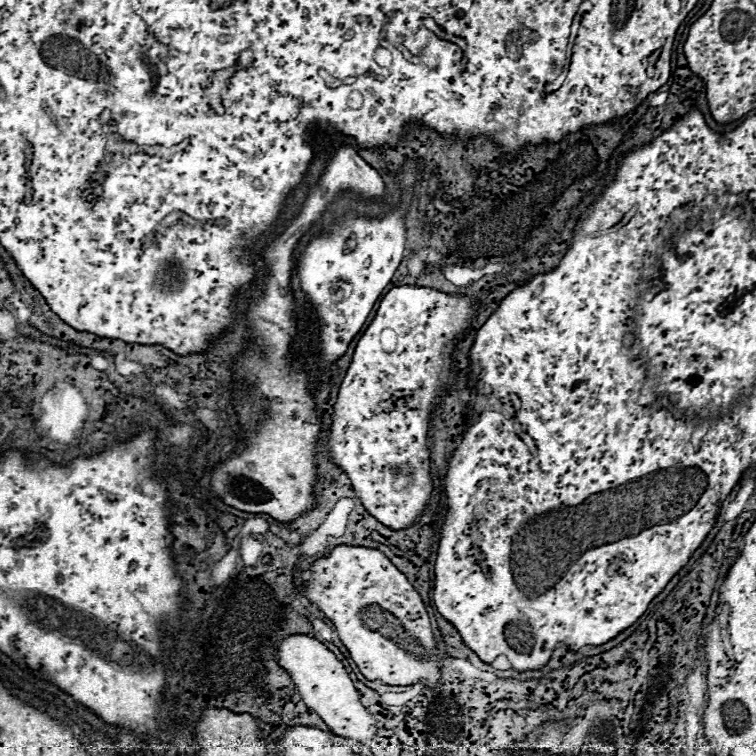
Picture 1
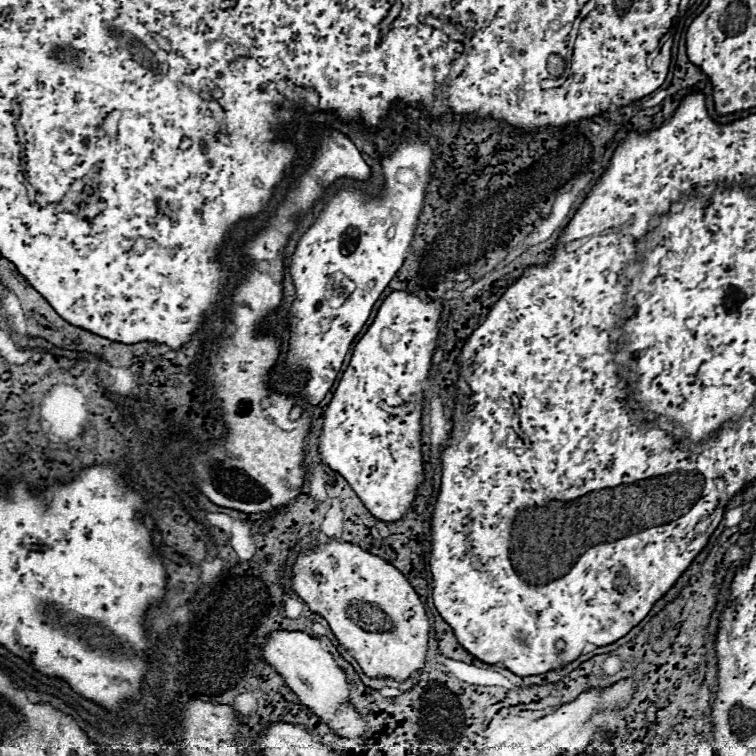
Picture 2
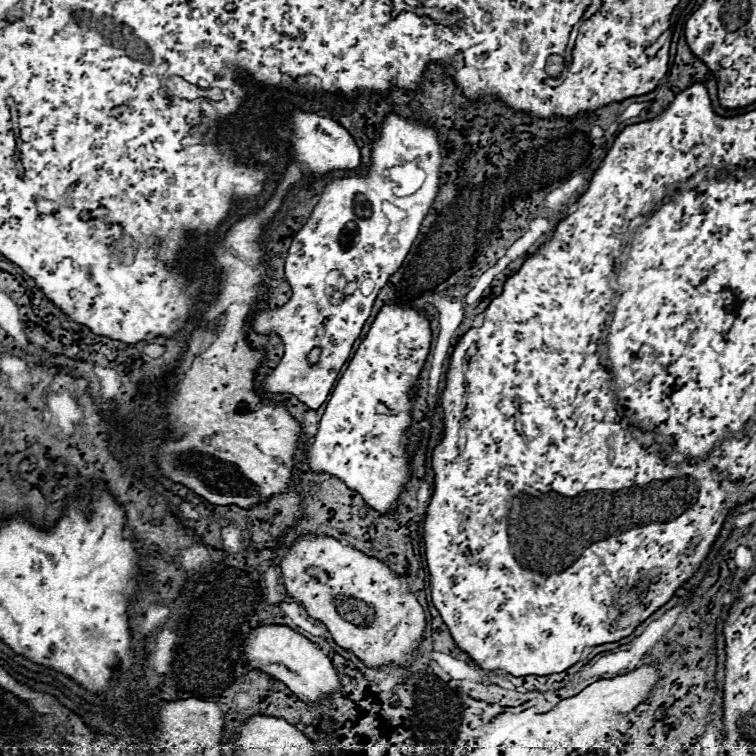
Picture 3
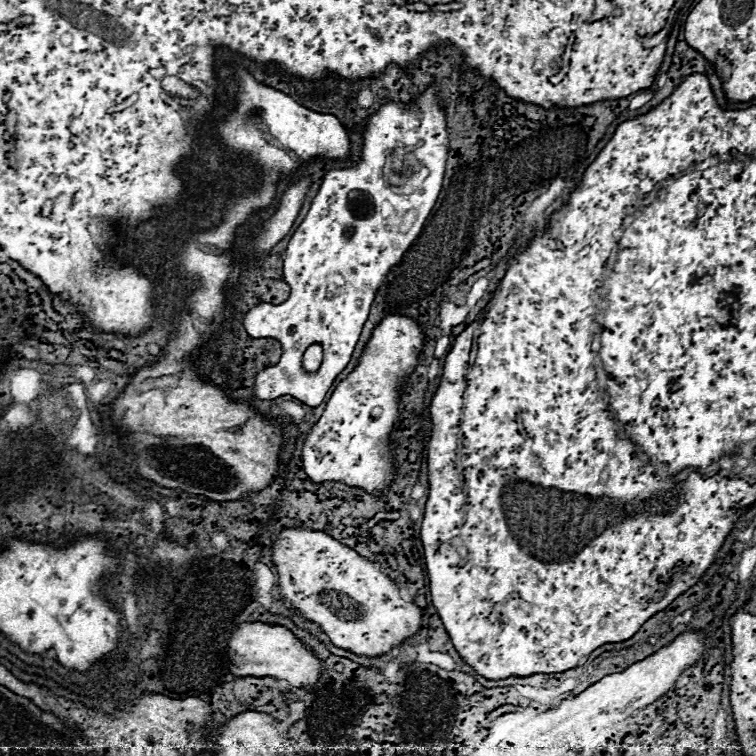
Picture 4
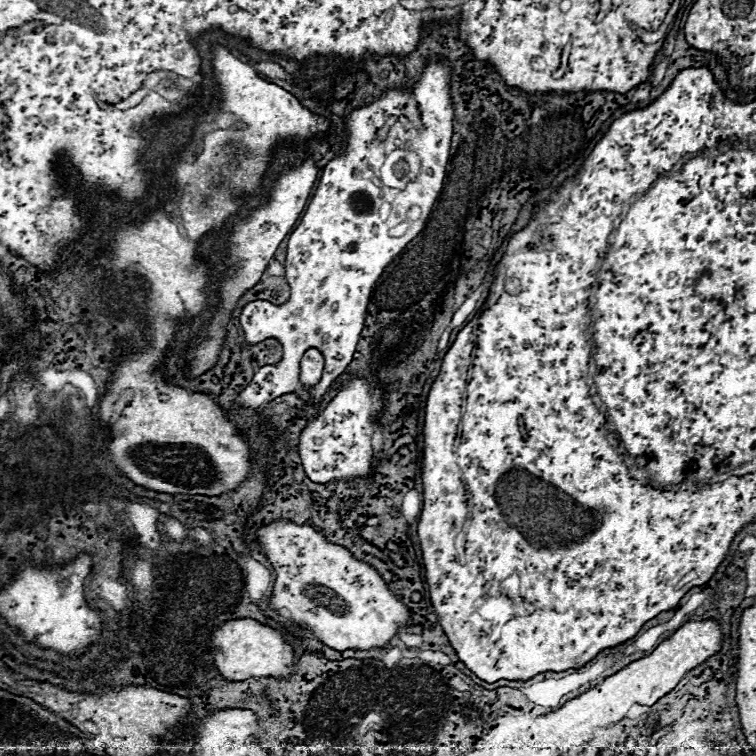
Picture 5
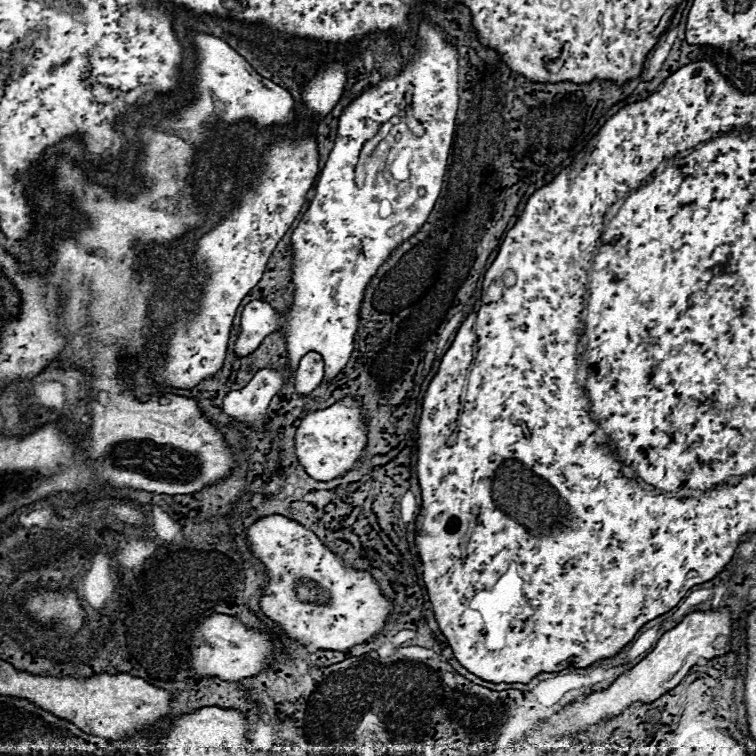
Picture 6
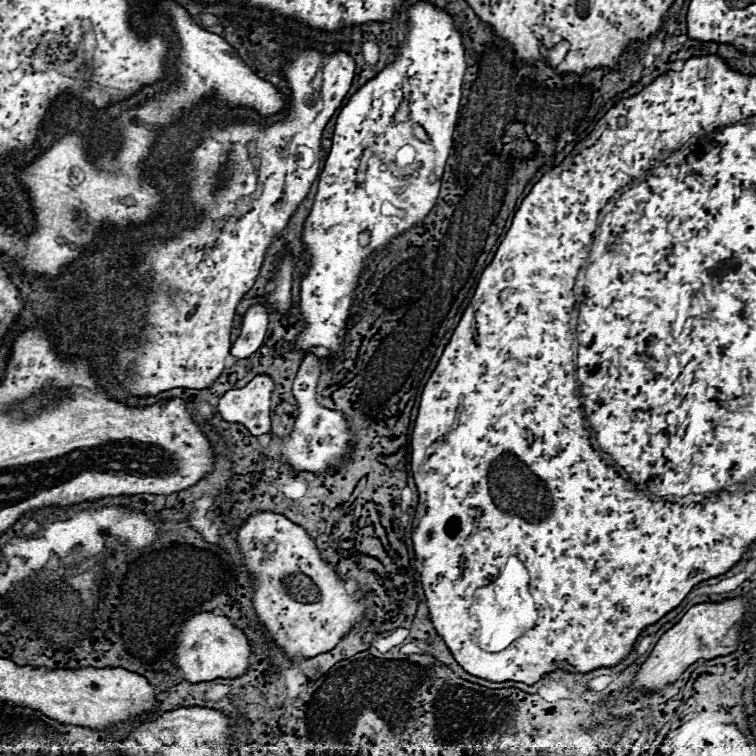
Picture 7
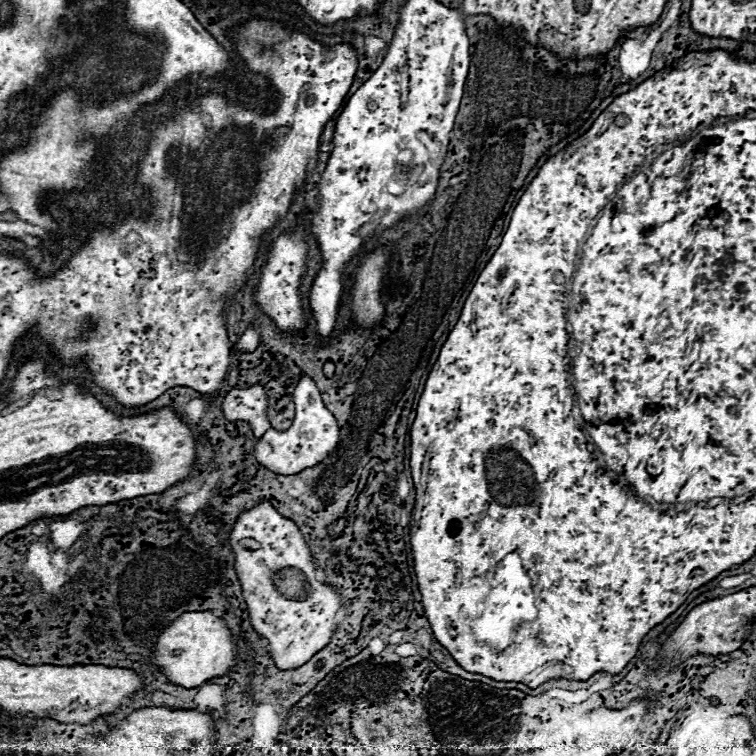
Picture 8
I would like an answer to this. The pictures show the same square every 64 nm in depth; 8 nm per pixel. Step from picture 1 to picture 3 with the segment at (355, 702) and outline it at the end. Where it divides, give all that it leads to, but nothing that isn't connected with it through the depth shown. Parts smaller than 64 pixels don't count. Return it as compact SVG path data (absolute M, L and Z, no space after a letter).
M258 626L244 642L244 654L248 658L248 668L262 670L284 682L306 704L318 704L342 688L338 670L320 646L288 626Z

